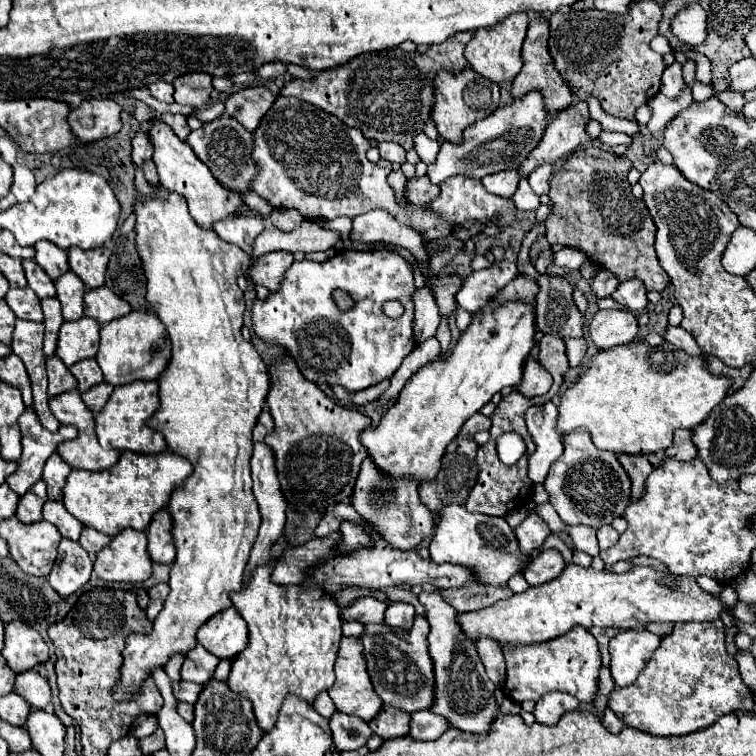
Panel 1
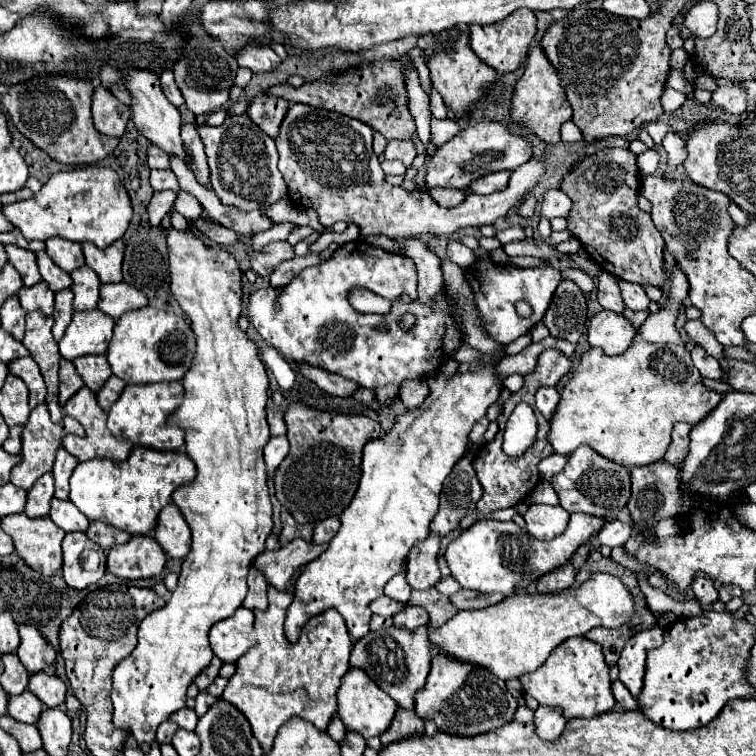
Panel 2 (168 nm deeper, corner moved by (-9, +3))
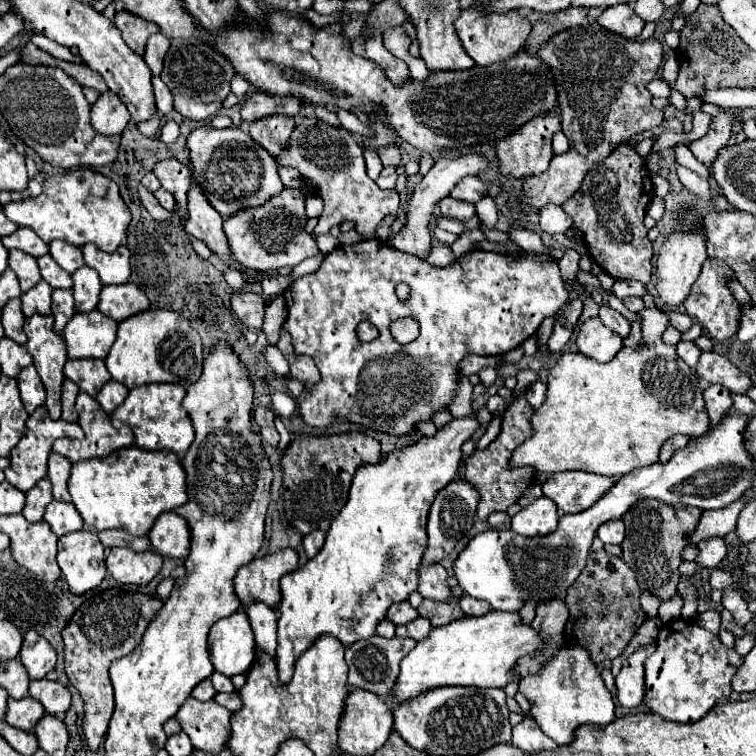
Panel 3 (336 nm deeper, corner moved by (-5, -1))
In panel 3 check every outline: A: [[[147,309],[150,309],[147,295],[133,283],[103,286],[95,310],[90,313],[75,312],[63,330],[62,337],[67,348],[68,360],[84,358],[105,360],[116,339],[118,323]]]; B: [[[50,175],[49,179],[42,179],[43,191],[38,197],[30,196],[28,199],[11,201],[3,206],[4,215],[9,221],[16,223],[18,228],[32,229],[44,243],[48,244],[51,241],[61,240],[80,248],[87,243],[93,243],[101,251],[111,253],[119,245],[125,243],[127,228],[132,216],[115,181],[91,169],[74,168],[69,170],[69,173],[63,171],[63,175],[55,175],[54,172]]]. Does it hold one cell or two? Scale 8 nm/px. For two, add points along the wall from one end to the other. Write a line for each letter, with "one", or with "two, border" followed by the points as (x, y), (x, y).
A: two, border (96, 307), (112, 318), (117, 324)
B: one

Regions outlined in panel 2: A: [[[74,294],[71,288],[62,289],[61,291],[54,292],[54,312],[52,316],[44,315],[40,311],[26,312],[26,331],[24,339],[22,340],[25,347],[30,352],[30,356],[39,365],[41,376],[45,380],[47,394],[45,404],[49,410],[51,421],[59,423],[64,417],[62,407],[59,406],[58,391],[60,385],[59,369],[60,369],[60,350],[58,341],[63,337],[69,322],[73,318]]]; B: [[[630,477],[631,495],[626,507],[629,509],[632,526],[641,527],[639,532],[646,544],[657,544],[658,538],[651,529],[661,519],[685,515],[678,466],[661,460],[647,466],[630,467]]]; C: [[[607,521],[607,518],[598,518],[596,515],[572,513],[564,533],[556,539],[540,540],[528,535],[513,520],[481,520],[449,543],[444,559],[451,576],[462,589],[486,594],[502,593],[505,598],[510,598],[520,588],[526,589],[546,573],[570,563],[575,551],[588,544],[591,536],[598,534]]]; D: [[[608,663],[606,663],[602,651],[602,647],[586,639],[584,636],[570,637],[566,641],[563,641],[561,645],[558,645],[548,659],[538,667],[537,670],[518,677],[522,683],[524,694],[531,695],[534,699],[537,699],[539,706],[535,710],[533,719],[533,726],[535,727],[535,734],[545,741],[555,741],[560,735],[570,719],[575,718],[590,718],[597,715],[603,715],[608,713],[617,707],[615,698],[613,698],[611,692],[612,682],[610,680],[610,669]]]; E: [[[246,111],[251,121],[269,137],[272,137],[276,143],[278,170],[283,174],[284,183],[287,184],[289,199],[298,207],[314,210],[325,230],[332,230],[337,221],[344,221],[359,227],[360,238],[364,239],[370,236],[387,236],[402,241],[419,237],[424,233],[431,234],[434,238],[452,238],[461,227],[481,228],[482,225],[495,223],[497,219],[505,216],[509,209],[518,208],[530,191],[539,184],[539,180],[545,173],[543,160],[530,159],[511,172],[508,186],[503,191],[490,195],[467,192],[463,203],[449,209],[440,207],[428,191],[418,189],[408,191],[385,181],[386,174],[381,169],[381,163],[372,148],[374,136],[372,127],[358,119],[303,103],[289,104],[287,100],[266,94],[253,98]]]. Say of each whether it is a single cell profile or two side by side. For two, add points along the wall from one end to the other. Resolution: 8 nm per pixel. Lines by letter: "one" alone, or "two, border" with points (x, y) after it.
A: two, border (52, 315), (51, 334), (57, 342)
B: one
C: one
D: two, border (540, 706), (556, 707), (567, 722)
E: two, border (290, 104), (279, 124), (278, 134), (274, 139)

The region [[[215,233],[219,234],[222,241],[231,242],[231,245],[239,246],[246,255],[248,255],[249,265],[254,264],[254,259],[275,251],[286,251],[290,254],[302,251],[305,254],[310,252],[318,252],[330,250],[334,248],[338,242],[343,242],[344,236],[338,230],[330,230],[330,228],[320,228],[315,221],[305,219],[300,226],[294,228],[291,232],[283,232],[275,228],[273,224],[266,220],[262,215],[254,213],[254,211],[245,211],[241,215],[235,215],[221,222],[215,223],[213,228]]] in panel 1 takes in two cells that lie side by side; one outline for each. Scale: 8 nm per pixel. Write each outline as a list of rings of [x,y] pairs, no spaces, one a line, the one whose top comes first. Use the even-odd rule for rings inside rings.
[[[245,211],[221,222],[215,223],[213,231],[219,234],[222,241],[239,246],[248,255],[249,265],[254,264],[253,242],[265,229],[266,218],[254,211]]]
[[[308,219],[291,232],[283,232],[266,220],[265,229],[253,242],[253,256],[259,258],[275,251],[286,251],[290,254],[302,251],[308,254],[330,250],[343,240],[344,236],[338,230],[320,228],[315,221]]]

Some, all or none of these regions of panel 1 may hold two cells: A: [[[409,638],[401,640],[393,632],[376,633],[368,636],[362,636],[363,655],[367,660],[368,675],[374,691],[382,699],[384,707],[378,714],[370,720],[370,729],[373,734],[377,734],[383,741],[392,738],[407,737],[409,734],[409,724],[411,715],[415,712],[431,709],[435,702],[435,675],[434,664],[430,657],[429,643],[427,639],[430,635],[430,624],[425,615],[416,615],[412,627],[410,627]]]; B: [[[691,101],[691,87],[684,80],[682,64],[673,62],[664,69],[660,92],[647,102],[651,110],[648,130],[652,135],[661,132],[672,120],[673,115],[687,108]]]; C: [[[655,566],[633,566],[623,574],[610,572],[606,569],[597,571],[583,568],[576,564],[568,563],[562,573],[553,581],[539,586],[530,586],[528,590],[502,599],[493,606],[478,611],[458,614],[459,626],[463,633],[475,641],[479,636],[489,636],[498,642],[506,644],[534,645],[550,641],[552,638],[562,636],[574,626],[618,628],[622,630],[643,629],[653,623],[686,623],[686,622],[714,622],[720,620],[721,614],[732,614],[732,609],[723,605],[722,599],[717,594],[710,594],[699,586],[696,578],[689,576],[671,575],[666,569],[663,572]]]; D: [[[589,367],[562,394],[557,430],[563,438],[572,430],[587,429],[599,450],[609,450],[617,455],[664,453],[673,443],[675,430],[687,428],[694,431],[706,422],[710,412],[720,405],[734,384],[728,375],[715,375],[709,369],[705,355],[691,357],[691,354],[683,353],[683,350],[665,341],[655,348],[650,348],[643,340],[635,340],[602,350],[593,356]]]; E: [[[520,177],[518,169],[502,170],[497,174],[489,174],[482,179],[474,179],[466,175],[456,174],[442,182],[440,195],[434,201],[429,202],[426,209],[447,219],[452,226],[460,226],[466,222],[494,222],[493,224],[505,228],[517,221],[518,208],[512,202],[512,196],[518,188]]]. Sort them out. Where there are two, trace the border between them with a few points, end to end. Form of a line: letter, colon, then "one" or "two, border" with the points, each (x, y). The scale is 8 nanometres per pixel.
A: two, border (384, 706), (392, 706), (411, 714)
B: two, border (689, 86), (675, 98), (660, 93)
C: one
D: one
E: two, border (481, 179), (481, 183), (492, 193), (511, 198)

